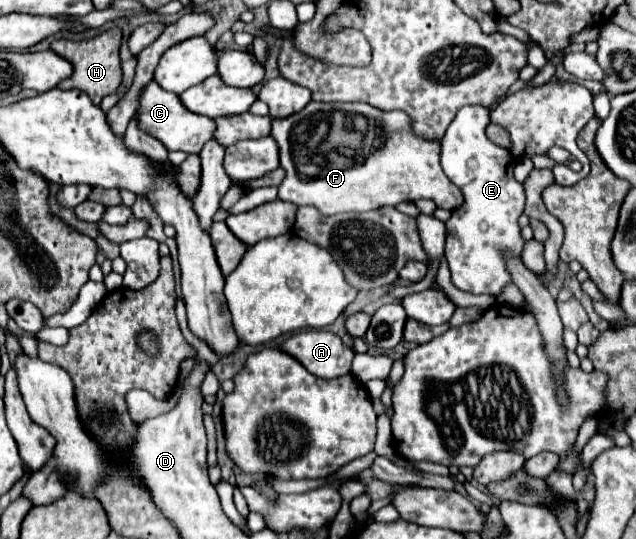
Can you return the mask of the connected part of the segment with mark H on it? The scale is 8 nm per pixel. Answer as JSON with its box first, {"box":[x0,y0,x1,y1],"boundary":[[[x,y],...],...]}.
{"box":[51,28,121,106],"boundary":[[[113,28],[109,32],[103,32],[91,40],[53,40],[51,48],[55,54],[59,54],[61,58],[65,58],[67,62],[71,62],[73,66],[73,74],[67,80],[61,80],[57,84],[57,88],[61,90],[83,90],[85,94],[89,94],[89,98],[93,100],[93,104],[99,106],[101,98],[117,92],[119,84],[121,84],[121,60],[119,60],[119,46],[121,46],[121,30]]]}

